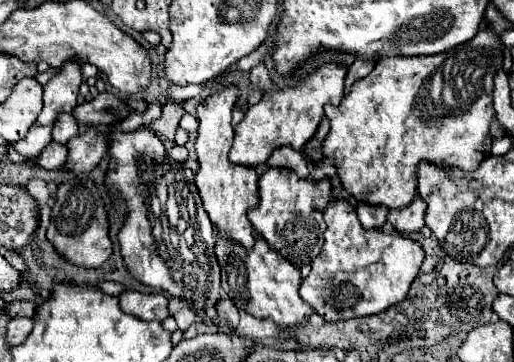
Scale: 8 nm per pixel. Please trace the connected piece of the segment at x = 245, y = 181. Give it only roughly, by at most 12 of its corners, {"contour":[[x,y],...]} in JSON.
{"contour":[[238,86],[196,106],[196,186],[218,232],[252,248],[258,172],[228,158]]}

